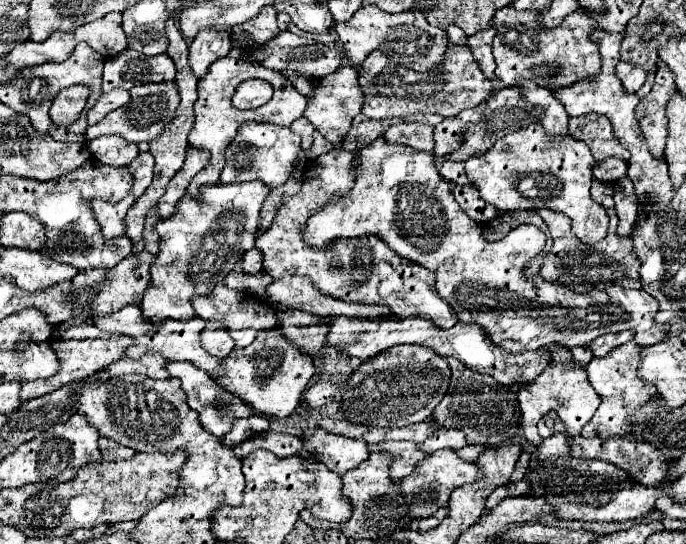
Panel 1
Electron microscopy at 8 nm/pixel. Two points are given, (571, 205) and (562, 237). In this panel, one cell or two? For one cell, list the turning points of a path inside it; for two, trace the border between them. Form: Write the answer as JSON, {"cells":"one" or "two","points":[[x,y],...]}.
{"cells":"two","points":[[537,212],[540,209],[549,209],[567,215],[571,219],[572,231],[574,231],[576,237],[583,244],[593,245],[603,240],[603,238]]}

